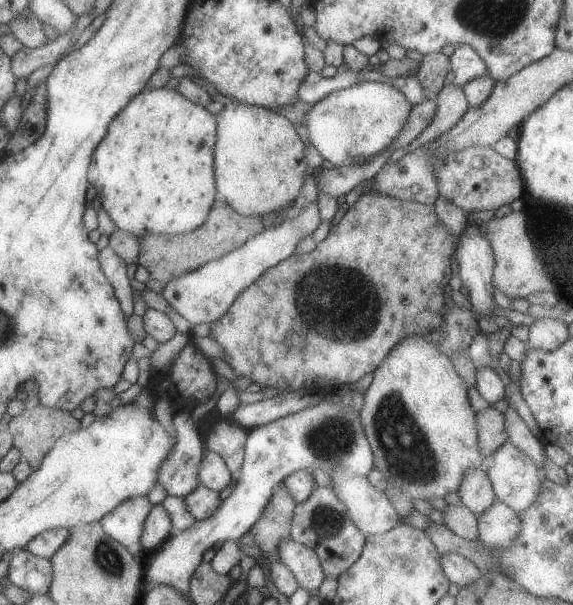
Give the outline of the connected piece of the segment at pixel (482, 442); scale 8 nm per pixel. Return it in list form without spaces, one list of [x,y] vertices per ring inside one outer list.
[[[488,405],[486,408],[475,413],[478,452],[488,460],[492,454],[507,440],[507,434],[502,426],[501,408],[499,406]]]

